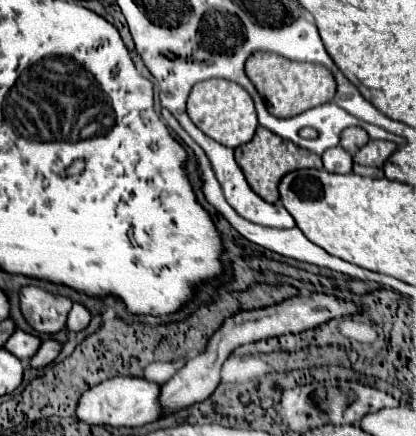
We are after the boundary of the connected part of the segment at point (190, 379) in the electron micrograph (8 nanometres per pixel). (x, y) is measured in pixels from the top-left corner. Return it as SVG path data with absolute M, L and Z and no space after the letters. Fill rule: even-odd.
M312 293L310 297L292 297L292 299L282 301L280 305L272 305L272 307L264 307L264 309L240 311L238 315L230 317L228 323L224 323L216 331L216 335L210 339L208 349L204 353L200 353L194 359L186 361L186 365L180 367L174 373L174 377L170 377L160 387L158 401L160 401L162 417L206 401L220 383L220 373L218 371L222 369L222 363L228 359L228 355L238 345L260 341L260 339L266 339L266 337L278 337L278 335L286 335L286 333L300 333L300 331L316 327L316 325L320 325L320 323L324 323L324 321L328 321L332 317L334 319L336 317L346 317L346 315L352 315L356 311L360 311L358 305L354 305L350 301L340 301L340 299L330 297L330 295L320 295L320 293Z

